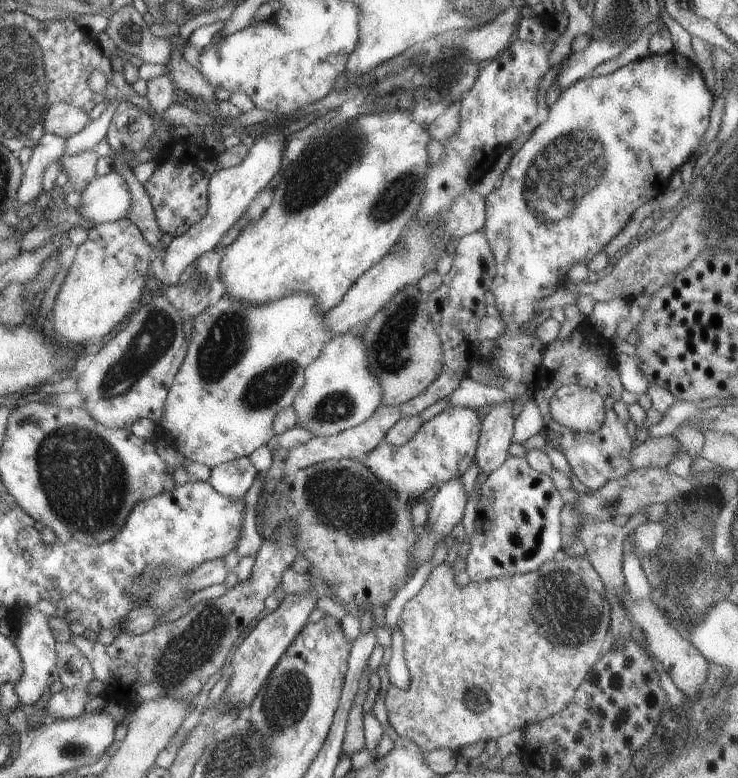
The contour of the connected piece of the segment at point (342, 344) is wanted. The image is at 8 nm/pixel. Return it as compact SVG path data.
M352 331L334 336L325 342L317 357L305 366L303 386L295 394L291 408L297 416L297 426L309 430L312 437L323 436L325 438L325 436L337 434L366 420L380 406L379 402L381 402L381 386L375 380L375 376L367 370L367 354L365 354L363 340L359 334Z

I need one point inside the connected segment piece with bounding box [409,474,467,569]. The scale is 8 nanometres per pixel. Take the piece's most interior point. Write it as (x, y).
(445, 509)

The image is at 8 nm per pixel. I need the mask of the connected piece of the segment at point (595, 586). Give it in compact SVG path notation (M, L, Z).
M559 555L551 561L546 561L534 572L526 574L503 574L499 578L489 578L480 582L470 581L465 586L458 586L454 581L454 570L451 563L442 563L433 567L421 590L407 600L403 606L397 623L398 630L403 636L403 657L409 672L410 685L405 690L389 687L385 693L385 711L387 722L395 730L398 737L411 740L423 753L434 749L447 749L457 754L461 746L475 742L497 741L513 730L522 730L527 724L535 724L545 720L551 714L563 710L569 700L573 698L575 690L585 678L605 651L609 622L611 620L611 606L605 594L605 586L599 574L590 566L585 556L575 557Z

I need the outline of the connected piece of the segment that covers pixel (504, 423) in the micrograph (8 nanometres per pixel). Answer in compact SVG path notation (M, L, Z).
M509 398L480 413L480 434L474 462L483 474L491 474L508 458L507 449L512 443L514 426L511 413L513 405L513 399Z

